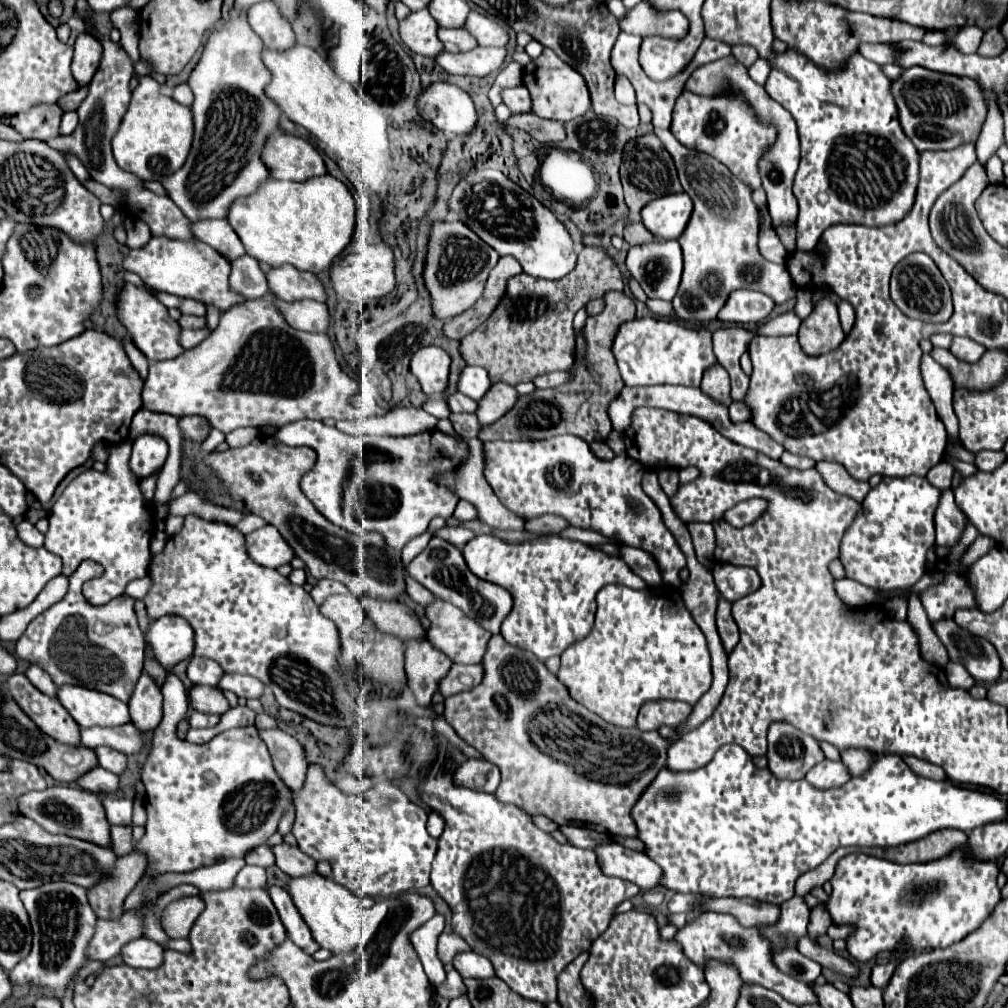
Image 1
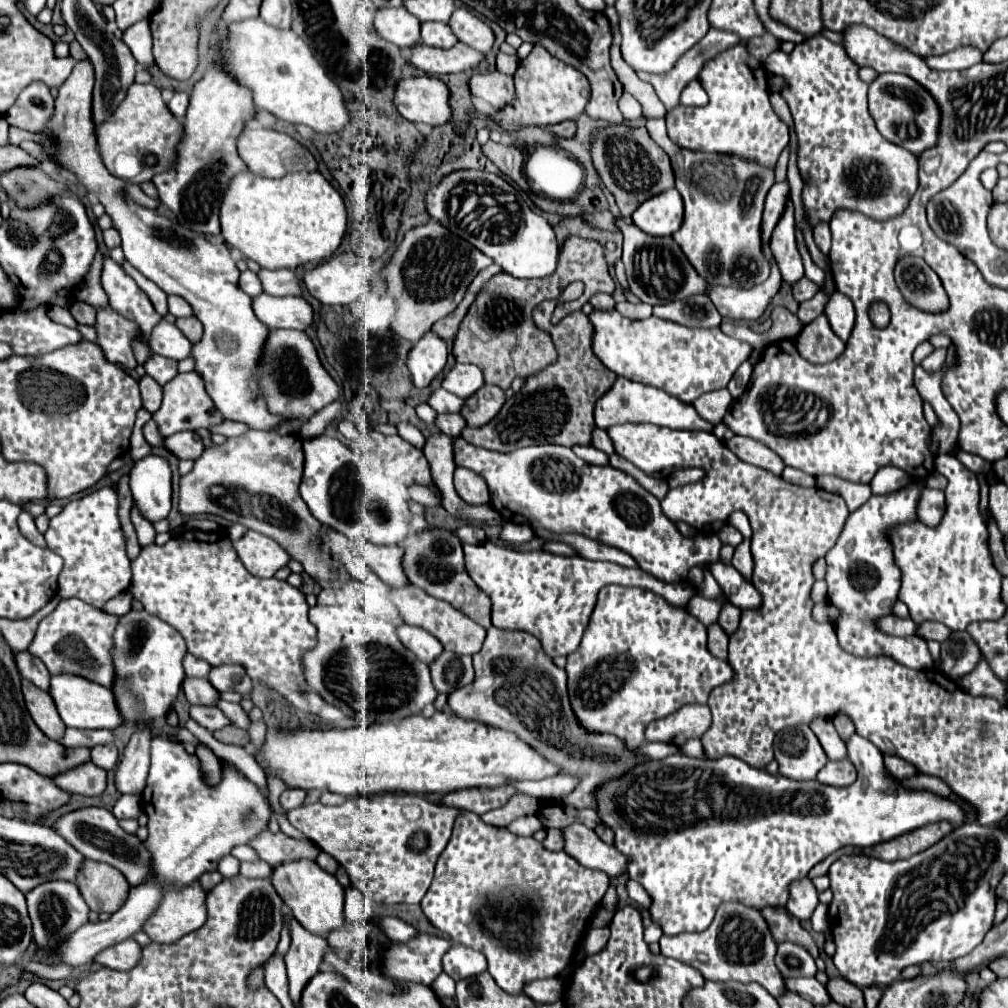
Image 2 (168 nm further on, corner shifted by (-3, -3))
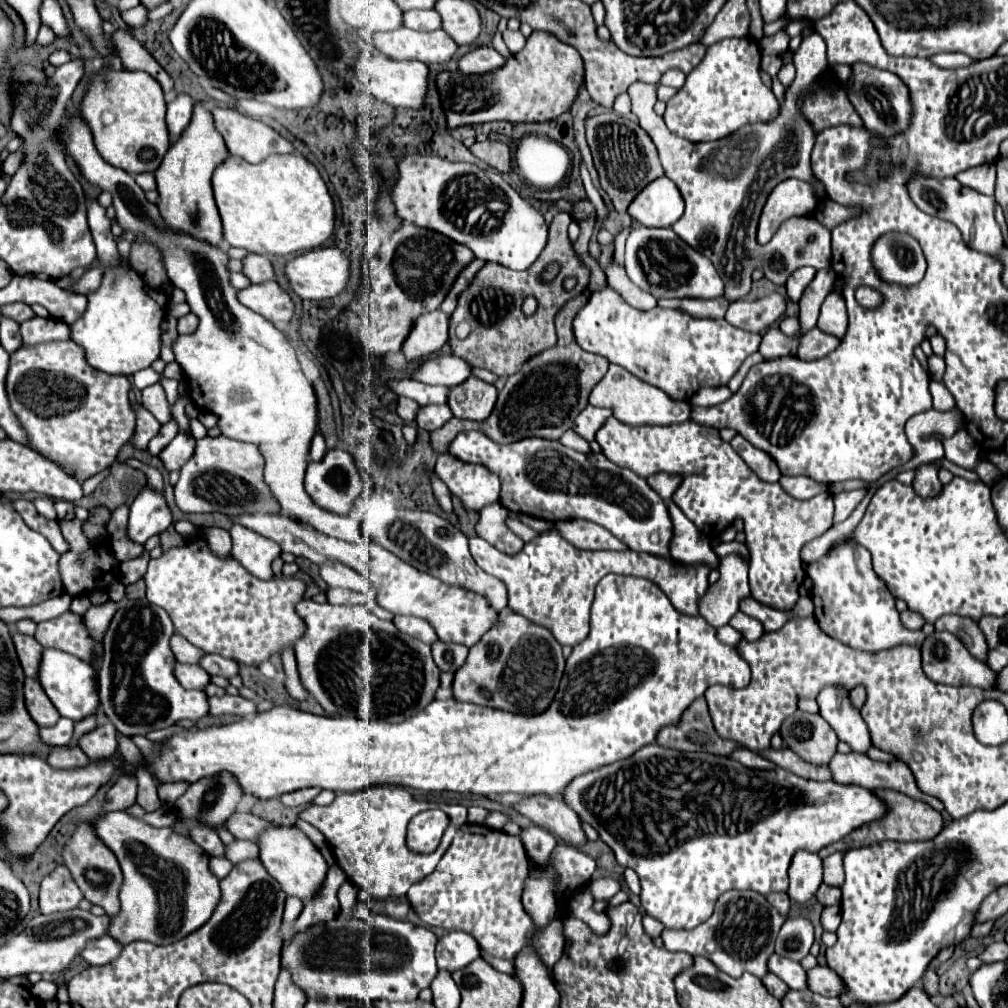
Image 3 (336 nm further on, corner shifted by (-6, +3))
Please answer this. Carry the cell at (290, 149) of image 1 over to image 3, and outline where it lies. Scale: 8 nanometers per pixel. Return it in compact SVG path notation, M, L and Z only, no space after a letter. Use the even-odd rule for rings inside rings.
M220 107L212 109L212 117L216 131L224 137L228 153L248 163L260 163L272 153L294 153L292 143L262 121Z

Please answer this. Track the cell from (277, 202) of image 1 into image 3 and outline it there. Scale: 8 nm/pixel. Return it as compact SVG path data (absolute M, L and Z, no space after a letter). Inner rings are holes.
M300 153L272 155L252 165L240 157L226 157L212 175L214 199L224 225L224 239L232 247L242 247L260 255L292 255L320 247L334 231L334 203L318 169Z

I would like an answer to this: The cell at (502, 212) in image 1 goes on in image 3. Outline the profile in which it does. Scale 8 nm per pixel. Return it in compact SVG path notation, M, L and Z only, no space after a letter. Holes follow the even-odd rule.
M404 155L396 161L398 179L390 191L390 199L396 207L398 219L404 223L412 223L416 227L424 227L452 241L466 245L474 257L482 261L494 261L514 271L528 269L548 239L548 225L544 223L542 213L526 199L522 199L494 169L480 169L472 163L452 163L436 155Z

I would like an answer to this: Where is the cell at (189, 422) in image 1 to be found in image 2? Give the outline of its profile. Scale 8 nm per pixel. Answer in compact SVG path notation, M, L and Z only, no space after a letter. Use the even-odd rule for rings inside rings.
M181 431L165 439L165 447L173 451L179 459L197 459L205 451L201 437L195 431Z

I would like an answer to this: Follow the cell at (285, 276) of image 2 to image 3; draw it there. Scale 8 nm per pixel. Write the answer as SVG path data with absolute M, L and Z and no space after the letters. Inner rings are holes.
M248 253L242 259L242 273L250 279L250 283L264 283L264 281L274 281L274 269L272 263L266 255L256 255Z

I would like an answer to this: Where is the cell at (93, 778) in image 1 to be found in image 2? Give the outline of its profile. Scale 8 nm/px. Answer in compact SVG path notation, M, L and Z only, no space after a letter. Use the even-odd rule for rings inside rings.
M83 763L77 769L65 771L53 779L57 787L69 793L79 795L101 795L107 787L107 773L105 769L95 767L93 763Z

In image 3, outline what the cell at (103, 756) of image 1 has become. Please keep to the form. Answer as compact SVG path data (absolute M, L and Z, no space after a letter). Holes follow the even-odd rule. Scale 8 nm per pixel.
M110 723L96 727L94 731L86 733L80 737L78 747L92 759L92 761L100 761L106 759L110 755L116 753L118 745L116 745L116 737L114 737L114 727Z

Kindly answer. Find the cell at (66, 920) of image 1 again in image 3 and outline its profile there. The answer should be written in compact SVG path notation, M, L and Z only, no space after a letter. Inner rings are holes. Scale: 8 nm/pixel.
M58 865L50 875L40 883L40 911L44 915L76 909L82 901L82 891L74 883L70 871L64 865Z

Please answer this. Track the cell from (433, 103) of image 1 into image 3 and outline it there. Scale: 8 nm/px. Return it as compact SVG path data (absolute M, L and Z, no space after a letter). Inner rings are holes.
M362 49L356 61L356 77L358 81L368 89L372 97L378 101L384 101L392 105L394 109L420 109L424 97L426 97L426 85L428 85L428 67L422 61L396 61L390 57L384 57L380 53L370 53L370 49Z

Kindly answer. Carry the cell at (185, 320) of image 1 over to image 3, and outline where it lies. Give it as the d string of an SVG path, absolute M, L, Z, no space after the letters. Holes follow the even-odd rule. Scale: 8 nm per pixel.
M188 313L184 317L178 319L178 333L184 335L184 333L194 333L198 327L198 317L194 313Z

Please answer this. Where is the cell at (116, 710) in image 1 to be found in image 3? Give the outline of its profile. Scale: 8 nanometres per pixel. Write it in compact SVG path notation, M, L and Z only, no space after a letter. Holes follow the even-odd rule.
M44 649L38 667L38 681L62 717L80 721L98 709L100 701L96 693L96 671L78 657L72 657L60 649Z

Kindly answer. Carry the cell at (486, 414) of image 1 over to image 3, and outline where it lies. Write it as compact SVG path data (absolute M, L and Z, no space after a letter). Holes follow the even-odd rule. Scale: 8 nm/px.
M468 377L468 381L450 389L448 407L458 419L484 421L496 403L496 395L498 391L494 385Z

